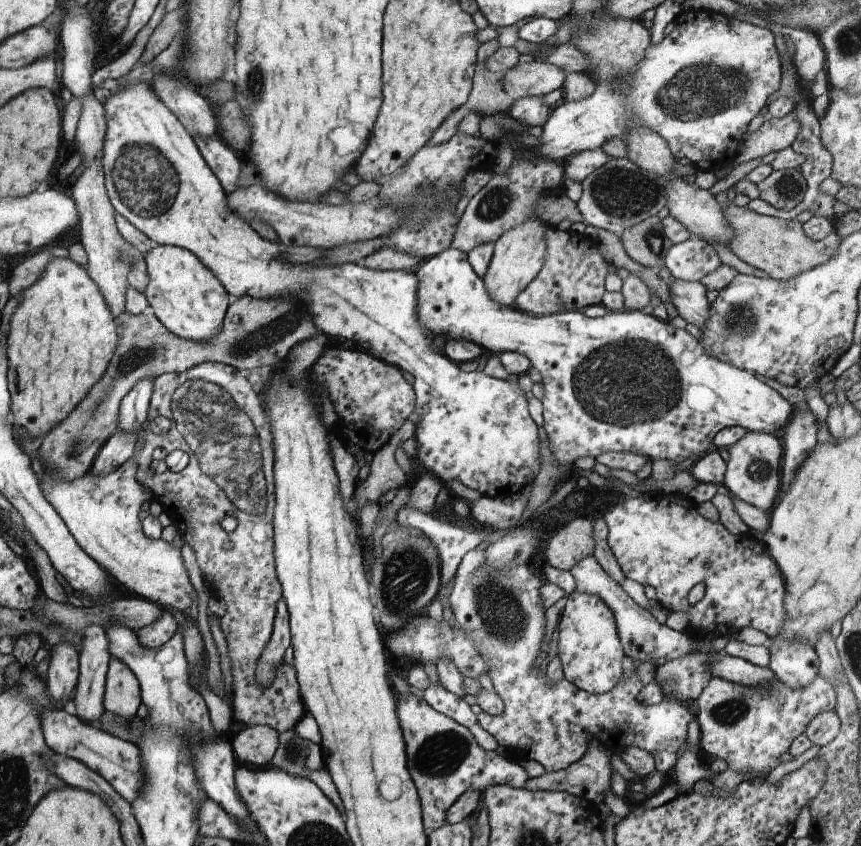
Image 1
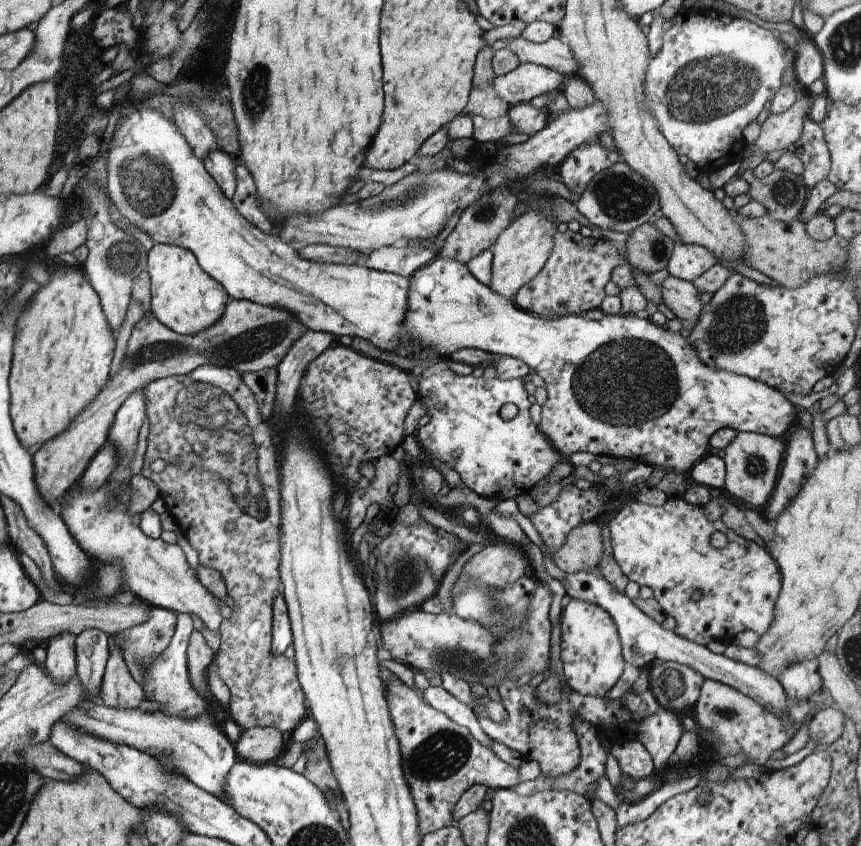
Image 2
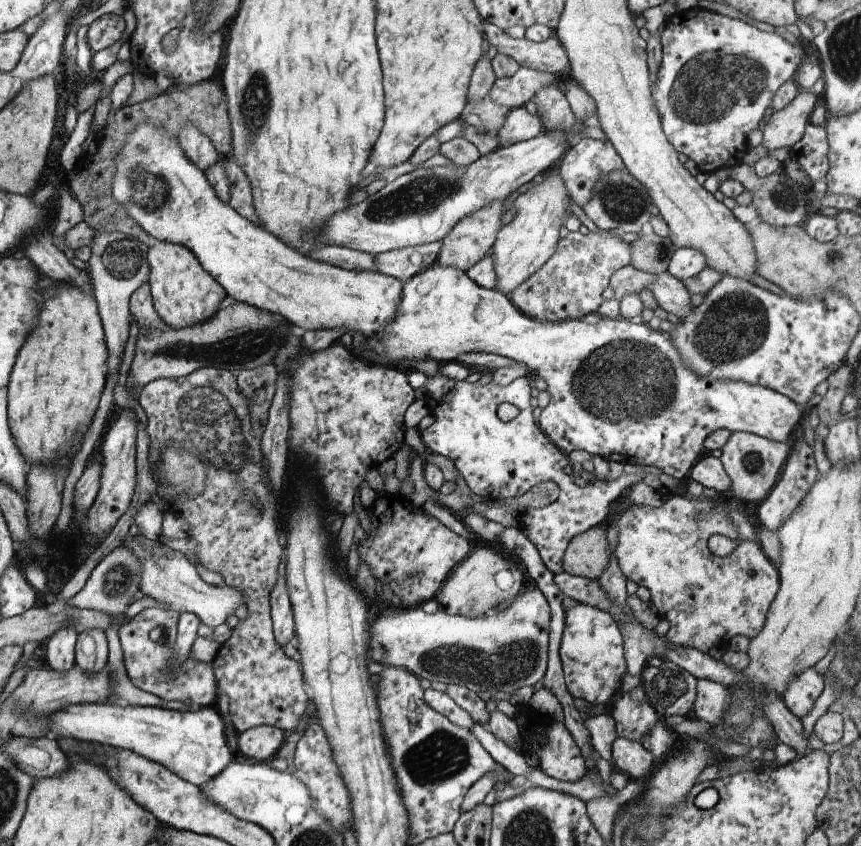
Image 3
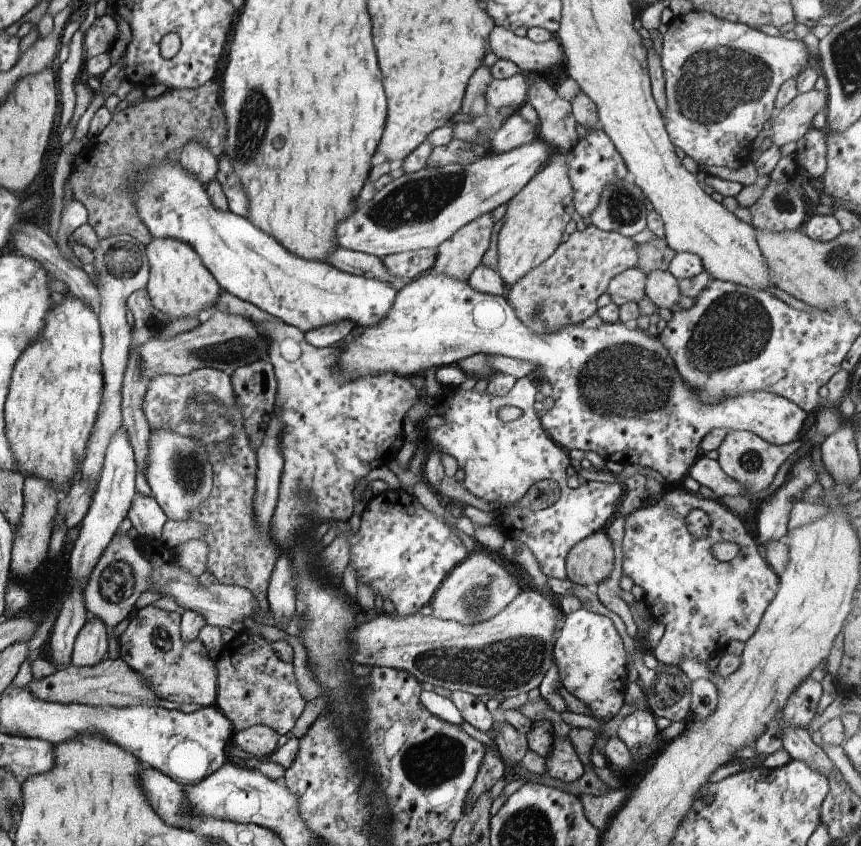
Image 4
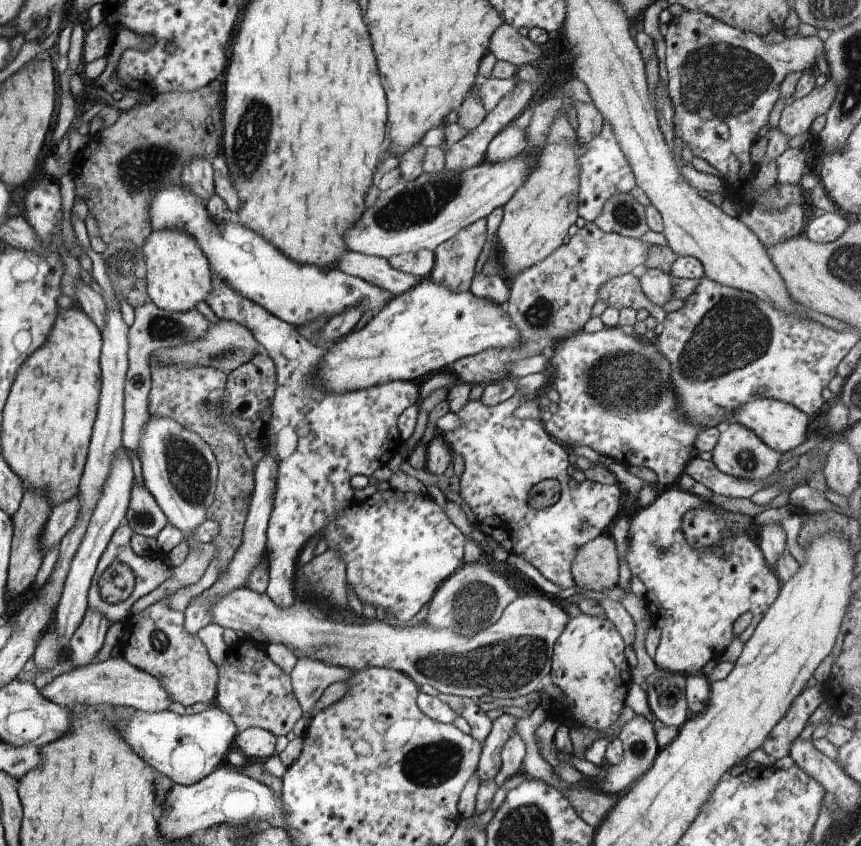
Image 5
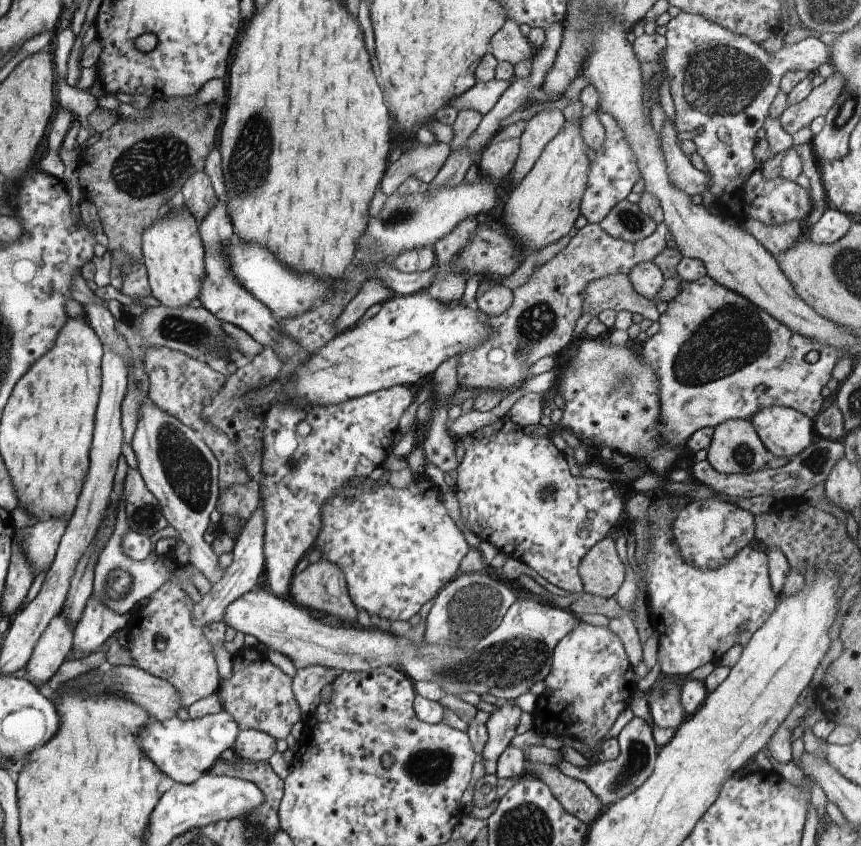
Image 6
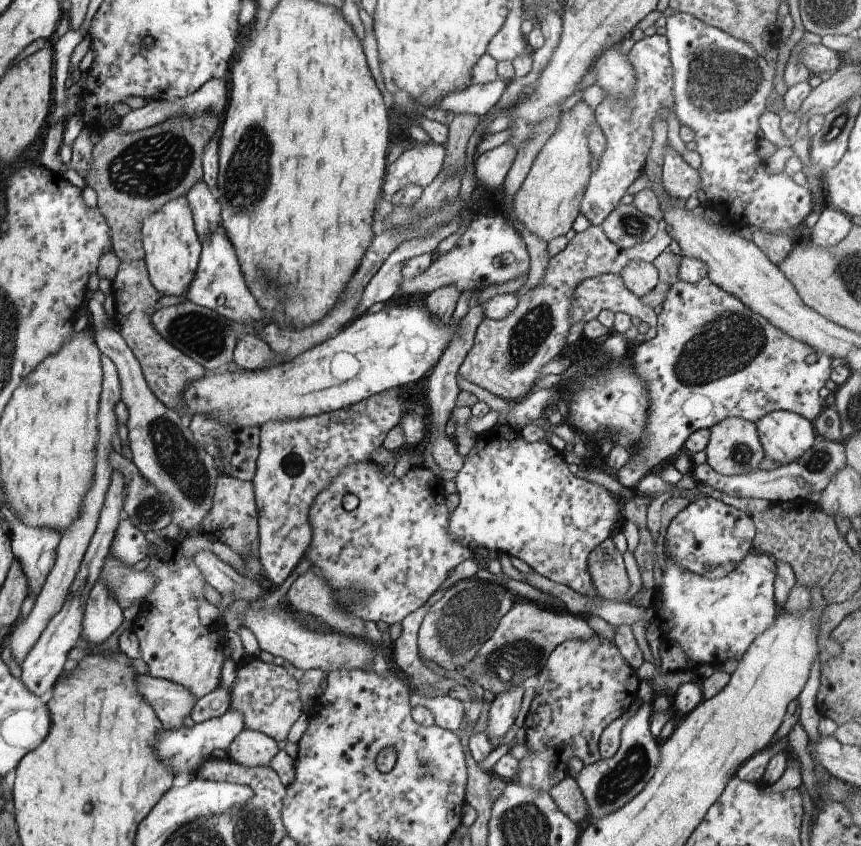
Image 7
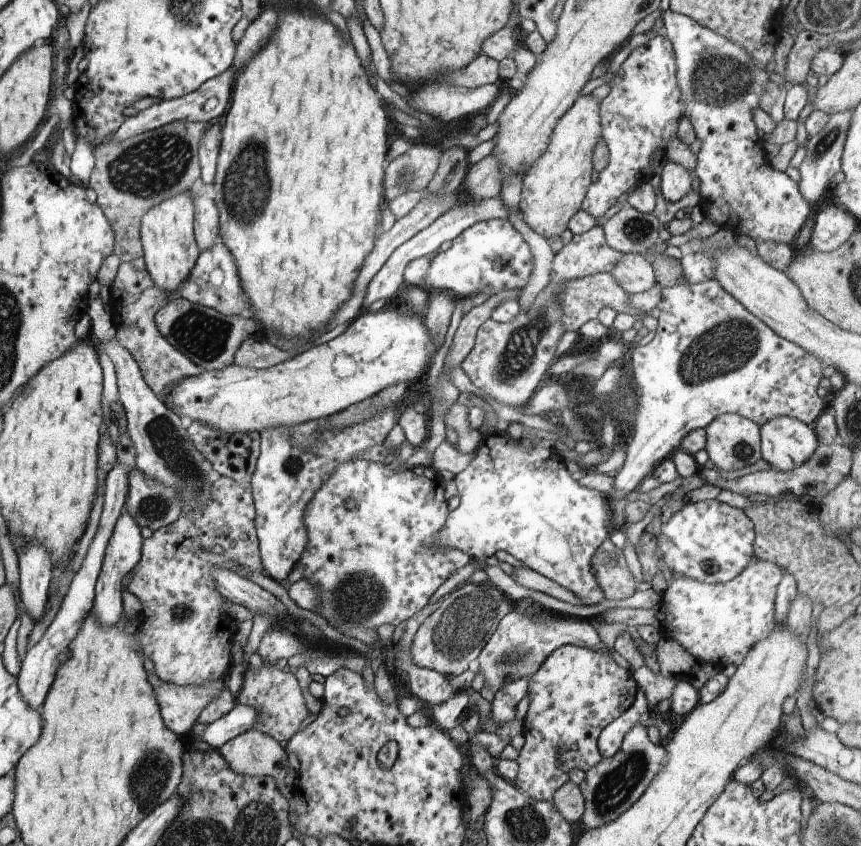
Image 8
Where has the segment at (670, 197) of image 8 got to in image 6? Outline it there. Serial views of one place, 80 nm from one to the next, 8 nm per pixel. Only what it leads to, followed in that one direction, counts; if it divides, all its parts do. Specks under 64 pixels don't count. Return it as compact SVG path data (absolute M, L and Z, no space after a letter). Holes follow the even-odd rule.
M668 118L661 134L661 149L663 150L667 175L675 189L685 192L690 197L701 194L708 189L707 176L692 166L690 159L680 149L676 140L674 123Z

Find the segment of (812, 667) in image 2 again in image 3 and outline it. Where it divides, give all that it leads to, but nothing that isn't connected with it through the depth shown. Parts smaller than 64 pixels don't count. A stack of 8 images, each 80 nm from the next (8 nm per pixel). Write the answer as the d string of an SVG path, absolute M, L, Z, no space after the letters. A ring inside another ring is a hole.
M814 668L806 669L791 681L782 694L784 704L797 719L811 712L825 687L823 677Z

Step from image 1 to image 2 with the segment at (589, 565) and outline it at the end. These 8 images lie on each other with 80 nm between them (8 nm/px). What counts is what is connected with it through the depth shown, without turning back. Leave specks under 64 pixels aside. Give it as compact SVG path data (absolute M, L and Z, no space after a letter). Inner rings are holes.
M598 567L592 568L592 570L580 570L580 572L566 574L565 577L569 585L568 589L566 589L568 596L594 602L594 604L598 604L598 606L604 608L610 614L618 630L623 658L628 664L632 664L632 666L636 666L638 669L650 667L653 660L686 664L692 670L700 672L704 679L713 679L727 686L732 686L732 688L736 688L742 694L750 696L754 702L762 704L762 708L772 712L776 718L786 720L786 716L788 716L787 695L780 682L774 676L762 672L756 666L748 666L748 664L730 660L724 654L714 654L706 646L690 642L690 640L682 638L680 634L666 630L662 624L658 624L658 622L644 614L626 594L620 594L616 590L616 586L612 586L602 576L602 572L600 572Z

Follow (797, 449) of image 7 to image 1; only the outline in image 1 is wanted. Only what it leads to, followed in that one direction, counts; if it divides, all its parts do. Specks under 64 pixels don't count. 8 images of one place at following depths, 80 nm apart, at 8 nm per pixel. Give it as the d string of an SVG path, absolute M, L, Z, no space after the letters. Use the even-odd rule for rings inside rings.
M446 248L444 252L436 254L436 256L422 262L416 269L418 276L418 320L422 322L424 328L430 330L430 334L435 336L448 336L449 340L467 340L468 342L478 345L485 353L489 355L500 354L502 352L518 352L524 354L530 360L531 366L536 368L542 375L542 384L544 385L544 395L540 399L544 408L544 425L542 428L548 436L548 446L550 452L555 456L559 468L562 468L563 473L559 478L561 480L568 479L574 473L574 462L580 457L591 456L596 459L600 454L606 452L640 452L644 456L650 456L655 460L672 460L677 464L684 462L690 456L698 456L700 452L710 452L710 444L714 442L714 438L720 430L727 427L740 426L751 432L772 433L784 427L788 420L793 415L795 406L774 390L768 384L764 384L762 380L758 380L754 374L746 370L737 368L728 362L722 362L714 356L710 356L704 348L704 343L696 340L692 334L686 330L676 329L670 320L658 320L647 309L630 310L627 309L618 311L608 311L602 317L588 317L580 310L570 310L570 312L558 312L557 314L548 314L543 316L532 316L521 312L514 306L500 306L498 302L494 302L484 286L483 279L474 272L474 268L470 266L468 255L458 248Z

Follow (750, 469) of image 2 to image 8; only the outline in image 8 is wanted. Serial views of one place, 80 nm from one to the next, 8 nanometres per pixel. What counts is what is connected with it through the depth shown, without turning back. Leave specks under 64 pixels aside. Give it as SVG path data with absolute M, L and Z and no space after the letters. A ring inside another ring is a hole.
M724 414L706 428L705 450L713 465L721 472L733 472L752 466L761 459L759 427L752 420L738 414Z

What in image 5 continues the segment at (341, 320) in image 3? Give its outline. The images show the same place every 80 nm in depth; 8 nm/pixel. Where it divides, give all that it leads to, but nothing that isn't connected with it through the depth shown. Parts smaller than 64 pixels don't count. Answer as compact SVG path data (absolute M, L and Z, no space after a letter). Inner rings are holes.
M182 184L165 187L153 194L149 219L154 231L173 228L191 234L218 278L225 280L243 297L293 326L318 318L333 320L335 315L350 307L360 307L364 316L376 315L393 298L391 292L361 278L344 274L339 269L324 270L290 260L258 233L236 222L235 217L228 223L218 225L208 214L207 205Z

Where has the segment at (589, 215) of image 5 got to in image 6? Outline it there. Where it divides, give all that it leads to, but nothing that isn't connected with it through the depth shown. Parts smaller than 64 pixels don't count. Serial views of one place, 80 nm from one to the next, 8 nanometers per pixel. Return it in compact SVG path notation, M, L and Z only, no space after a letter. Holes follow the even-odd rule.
M598 109L597 115L605 128L605 141L602 148L596 153L594 162L589 164L590 172L586 190L579 204L579 214L589 223L598 225L616 204L626 199L628 194L632 192L632 186L641 178L641 172L637 163L637 156L618 121L608 111Z

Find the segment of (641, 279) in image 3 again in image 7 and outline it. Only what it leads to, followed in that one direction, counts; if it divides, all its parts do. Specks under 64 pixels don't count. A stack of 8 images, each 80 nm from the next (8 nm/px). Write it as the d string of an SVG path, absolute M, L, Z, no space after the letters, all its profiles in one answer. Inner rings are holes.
M612 273L602 274L584 280L576 290L574 290L574 304L570 308L570 314L572 314L572 322L576 324L577 322L586 322L590 320L597 319L597 317L604 311L610 310L616 313L628 314L631 318L640 318L641 321L646 322L650 327L656 327L658 322L658 316L648 304L644 304L640 297L636 294L632 294L628 290L628 286L624 284L621 275L616 275Z

